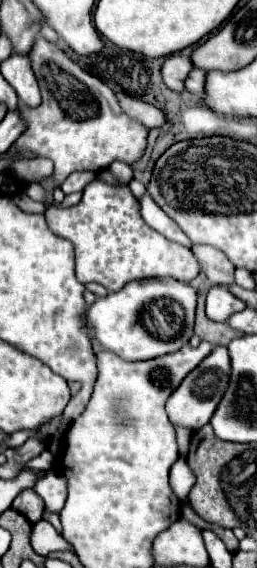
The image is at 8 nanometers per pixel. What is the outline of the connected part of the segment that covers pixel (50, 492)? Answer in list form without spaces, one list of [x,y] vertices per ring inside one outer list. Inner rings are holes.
[[[48,470],[36,484],[34,492],[46,502],[46,508],[60,512],[66,502],[66,478],[54,470]]]

